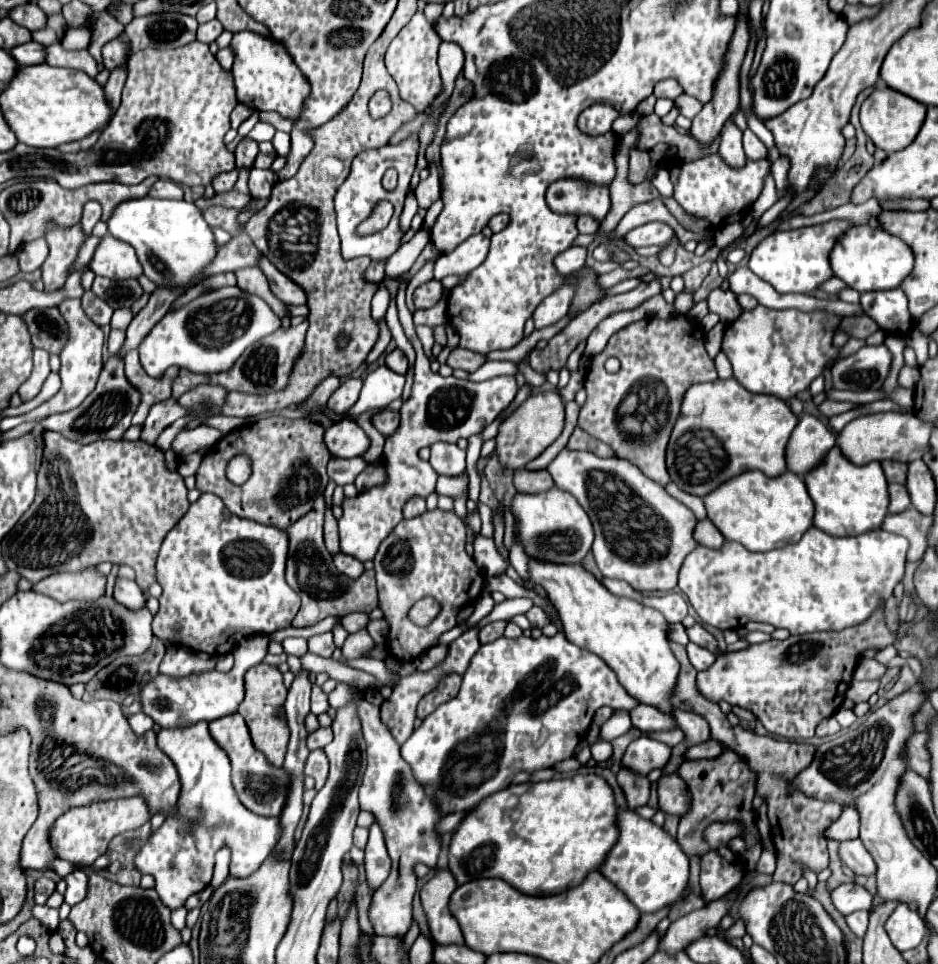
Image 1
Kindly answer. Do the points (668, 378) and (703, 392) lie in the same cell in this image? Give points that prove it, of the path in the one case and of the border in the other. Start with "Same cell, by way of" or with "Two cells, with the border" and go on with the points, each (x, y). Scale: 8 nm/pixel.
Two cells, with the border (666, 463), (670, 435), (680, 416), (682, 401), (686, 391), (692, 385), (719, 379)

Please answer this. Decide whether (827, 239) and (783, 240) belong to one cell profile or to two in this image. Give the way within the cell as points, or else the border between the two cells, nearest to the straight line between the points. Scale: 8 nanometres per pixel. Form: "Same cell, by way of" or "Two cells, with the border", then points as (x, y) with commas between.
Same cell, by way of (796, 246)

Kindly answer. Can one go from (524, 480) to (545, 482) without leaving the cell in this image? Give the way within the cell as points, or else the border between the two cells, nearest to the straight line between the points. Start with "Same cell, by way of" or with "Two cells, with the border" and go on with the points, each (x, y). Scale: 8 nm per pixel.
Same cell, by way of (534, 480)

